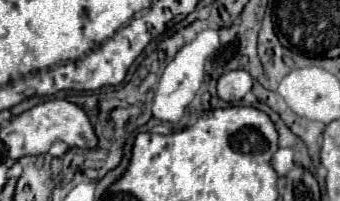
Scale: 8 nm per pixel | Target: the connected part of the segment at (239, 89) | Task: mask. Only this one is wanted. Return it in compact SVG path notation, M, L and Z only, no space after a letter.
M227 71L217 79L217 93L223 101L241 101L245 97L245 93L251 89L253 85L253 77L243 71Z

